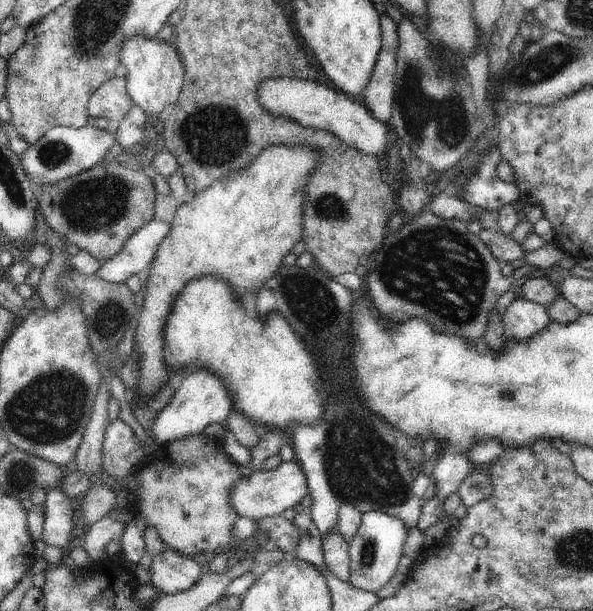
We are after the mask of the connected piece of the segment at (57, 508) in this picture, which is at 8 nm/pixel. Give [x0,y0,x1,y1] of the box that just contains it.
[41,488,77,551]

